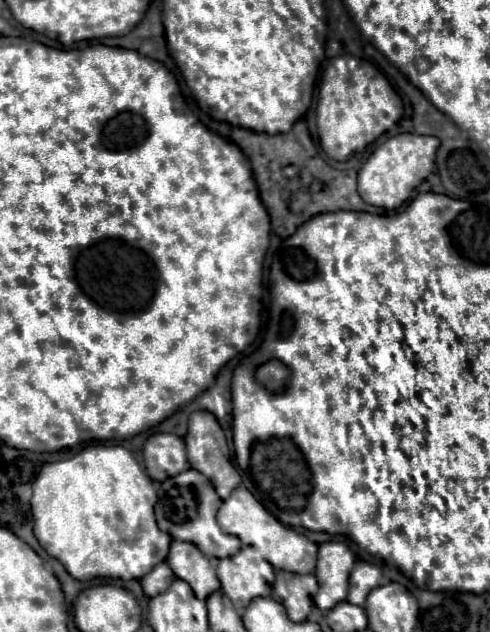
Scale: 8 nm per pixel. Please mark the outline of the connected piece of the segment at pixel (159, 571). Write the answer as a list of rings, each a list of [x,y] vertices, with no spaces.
[[[163,562],[155,566],[155,570],[151,570],[147,576],[141,578],[141,586],[143,586],[143,592],[149,598],[153,598],[155,594],[161,594],[163,590],[167,590],[167,586],[171,586],[173,580],[175,580],[173,570]]]

